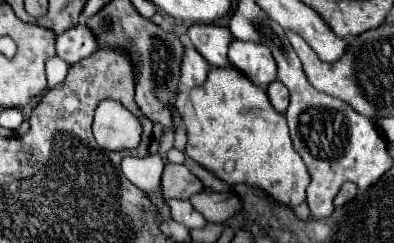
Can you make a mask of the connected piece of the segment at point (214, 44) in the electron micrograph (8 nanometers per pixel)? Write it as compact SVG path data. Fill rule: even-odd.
M191 25L189 39L195 49L211 67L229 67L227 47L231 43L231 33L225 27L217 25Z

